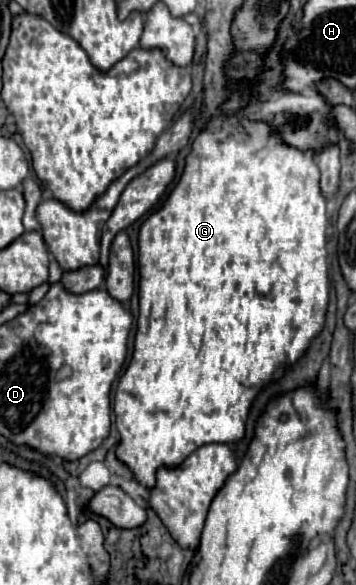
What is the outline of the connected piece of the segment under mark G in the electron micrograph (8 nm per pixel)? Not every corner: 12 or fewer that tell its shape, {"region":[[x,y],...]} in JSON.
{"region":[[222,117],[140,227],[116,457],[246,435],[328,307],[312,153]]}

